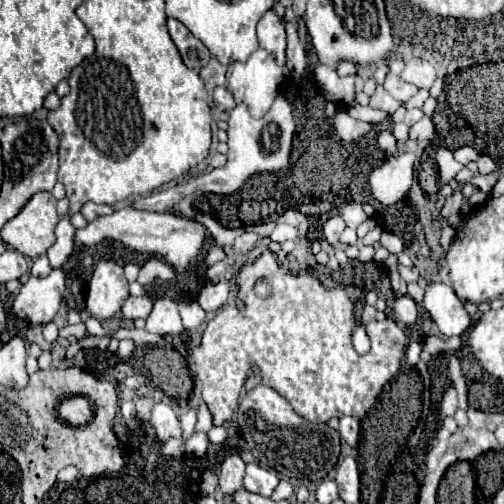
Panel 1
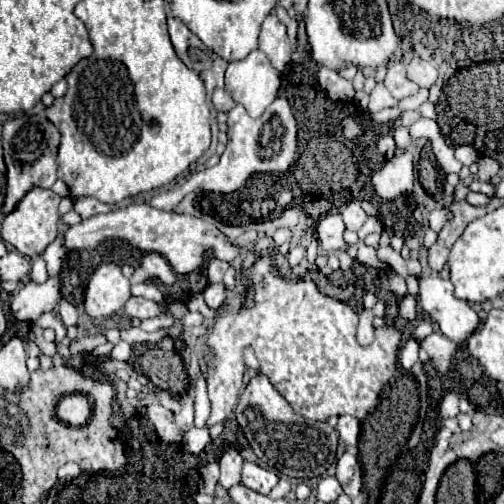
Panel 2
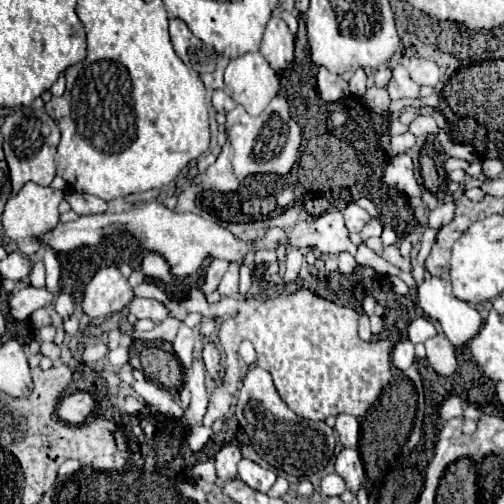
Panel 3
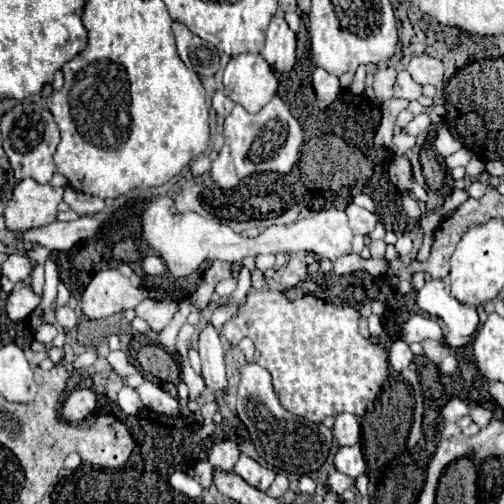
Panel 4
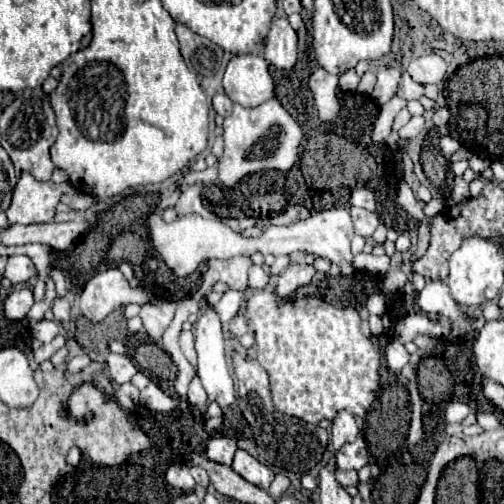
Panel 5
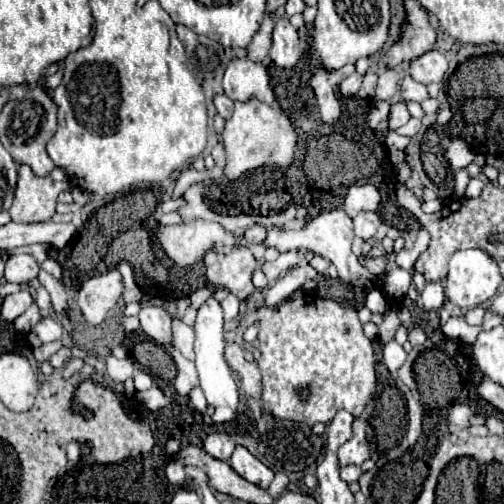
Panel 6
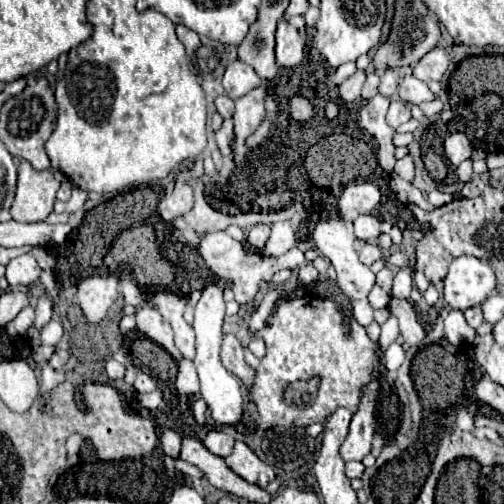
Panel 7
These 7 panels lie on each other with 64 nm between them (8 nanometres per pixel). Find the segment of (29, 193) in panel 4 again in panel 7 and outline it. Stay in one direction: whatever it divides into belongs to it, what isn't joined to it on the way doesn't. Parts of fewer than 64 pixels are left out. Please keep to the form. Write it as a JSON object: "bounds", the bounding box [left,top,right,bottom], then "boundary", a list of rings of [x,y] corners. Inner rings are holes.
{"bounds":[10,160,60,222],"boundary":[[[26,160],[18,164],[18,188],[10,208],[16,222],[42,222],[52,212],[60,182],[50,170],[34,170]]]}

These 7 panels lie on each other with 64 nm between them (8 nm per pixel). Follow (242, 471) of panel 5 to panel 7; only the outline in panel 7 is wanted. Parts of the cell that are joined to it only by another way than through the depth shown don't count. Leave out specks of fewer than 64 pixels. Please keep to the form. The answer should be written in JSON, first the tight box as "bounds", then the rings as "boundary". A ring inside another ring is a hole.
{"bounds":[225,442,274,488],"boundary":[[[236,442],[232,454],[225,458],[226,464],[232,468],[240,478],[260,488],[266,488],[270,480],[274,480],[274,470],[264,464],[244,442]]]}

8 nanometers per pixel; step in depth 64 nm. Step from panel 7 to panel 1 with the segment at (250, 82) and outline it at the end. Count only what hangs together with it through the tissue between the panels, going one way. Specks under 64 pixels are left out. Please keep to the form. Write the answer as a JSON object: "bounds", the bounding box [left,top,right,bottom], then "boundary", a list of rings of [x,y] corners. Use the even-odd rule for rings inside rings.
{"bounds":[226,48,286,118],"boundary":[[[258,48],[246,62],[232,62],[228,66],[226,88],[232,92],[234,100],[248,106],[254,118],[260,118],[278,96],[278,86],[284,82],[286,74],[286,68],[280,68],[268,52]]]}

